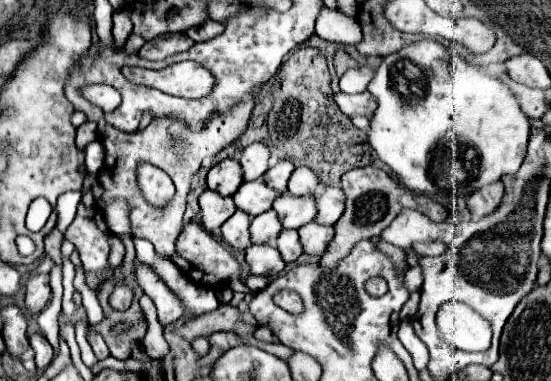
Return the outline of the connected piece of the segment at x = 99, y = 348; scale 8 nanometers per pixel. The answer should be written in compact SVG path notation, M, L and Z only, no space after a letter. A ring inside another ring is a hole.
M88 331L88 343L92 345L92 349L94 349L94 355L98 357L98 359L106 359L110 353L108 353L108 347L106 347L106 342L101 335L92 334Z

